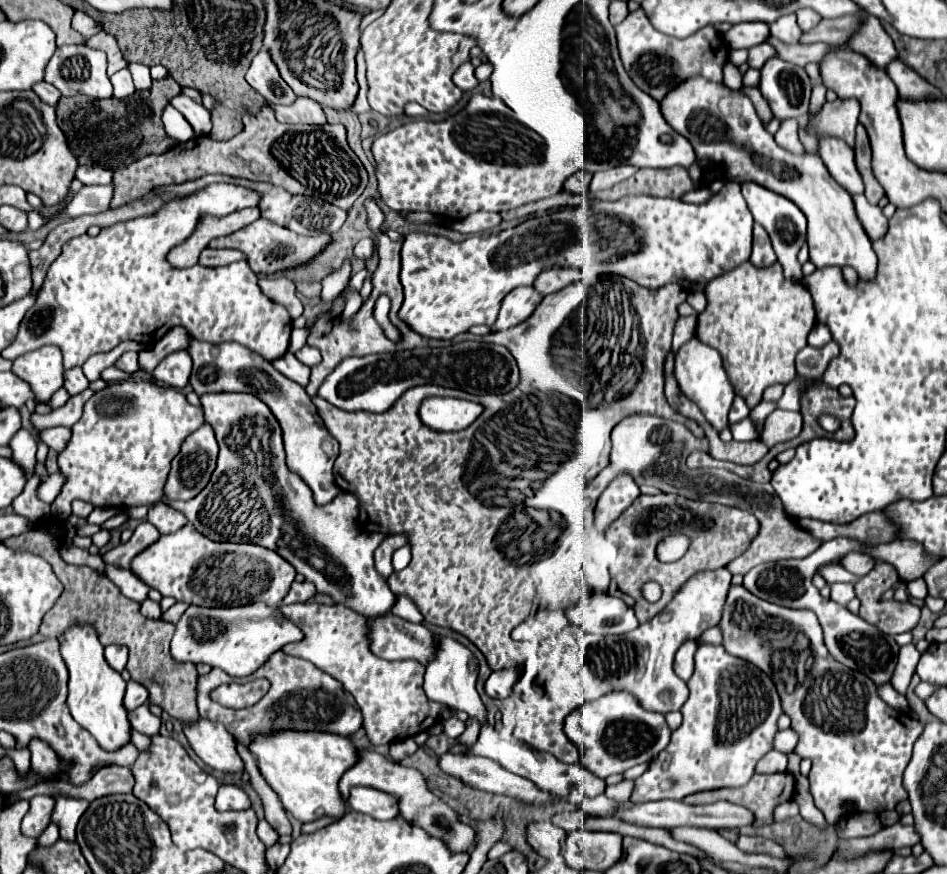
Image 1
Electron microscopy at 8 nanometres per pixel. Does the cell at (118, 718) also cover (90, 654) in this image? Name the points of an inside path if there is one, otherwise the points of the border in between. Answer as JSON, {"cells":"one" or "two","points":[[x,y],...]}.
{"cells":"one","points":[[106,678]]}

